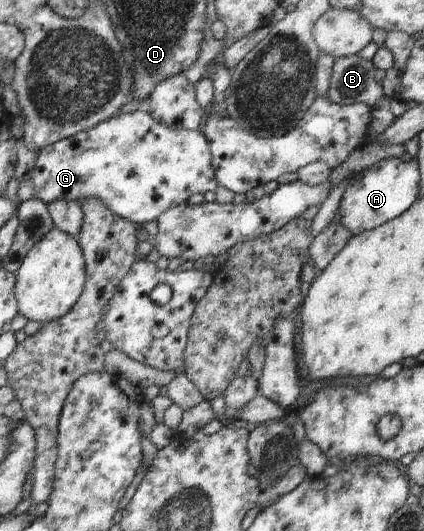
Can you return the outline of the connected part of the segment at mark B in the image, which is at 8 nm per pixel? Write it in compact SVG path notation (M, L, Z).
M360 55L337 57L332 66L332 75L326 96L331 102L338 105L353 105L363 103L373 110L380 108L377 104L386 98L381 83L375 81L373 72L376 68L371 61L361 58Z

